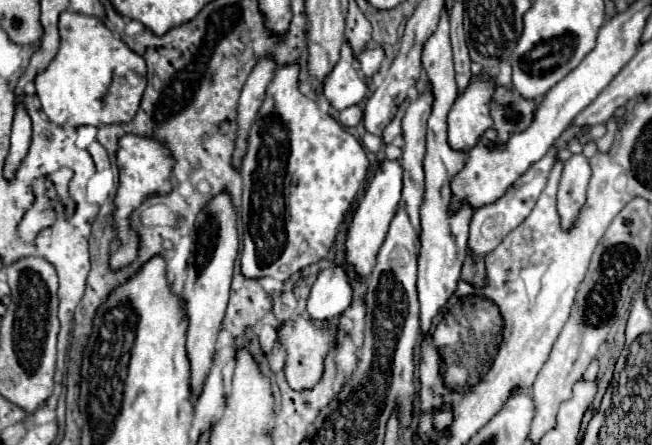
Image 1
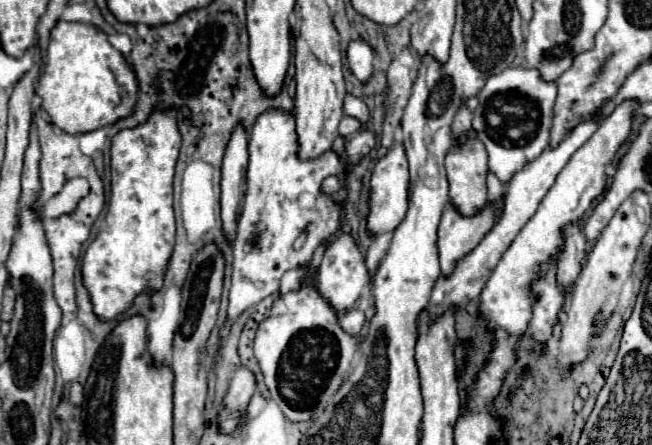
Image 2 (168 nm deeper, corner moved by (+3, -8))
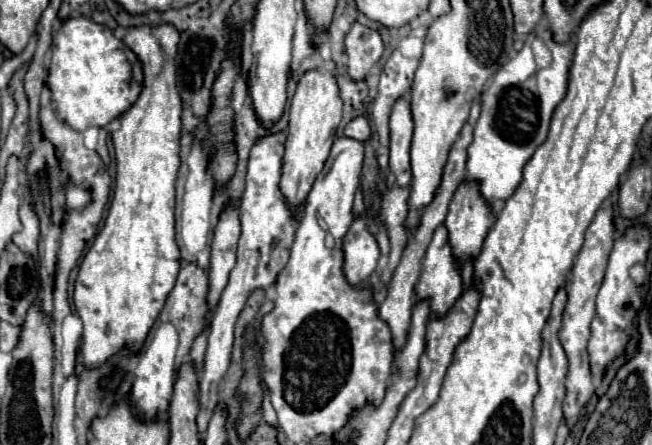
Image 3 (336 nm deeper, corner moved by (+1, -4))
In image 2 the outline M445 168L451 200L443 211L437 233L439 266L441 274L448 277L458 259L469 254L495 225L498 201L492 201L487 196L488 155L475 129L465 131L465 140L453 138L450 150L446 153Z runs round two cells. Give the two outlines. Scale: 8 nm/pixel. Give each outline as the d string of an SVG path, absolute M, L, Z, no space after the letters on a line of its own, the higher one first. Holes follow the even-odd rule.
M475 129L465 131L465 140L453 138L450 150L446 153L445 168L449 182L451 202L459 209L459 214L475 215L487 201L488 155L486 147L475 134Z
M487 198L485 206L478 210L475 215L459 214L459 209L452 203L448 202L447 207L443 211L442 218L438 226L438 254L439 266L441 274L448 277L454 270L454 266L458 259L463 258L481 242L482 236L492 229L495 225L496 212L498 208L498 201L492 201Z

